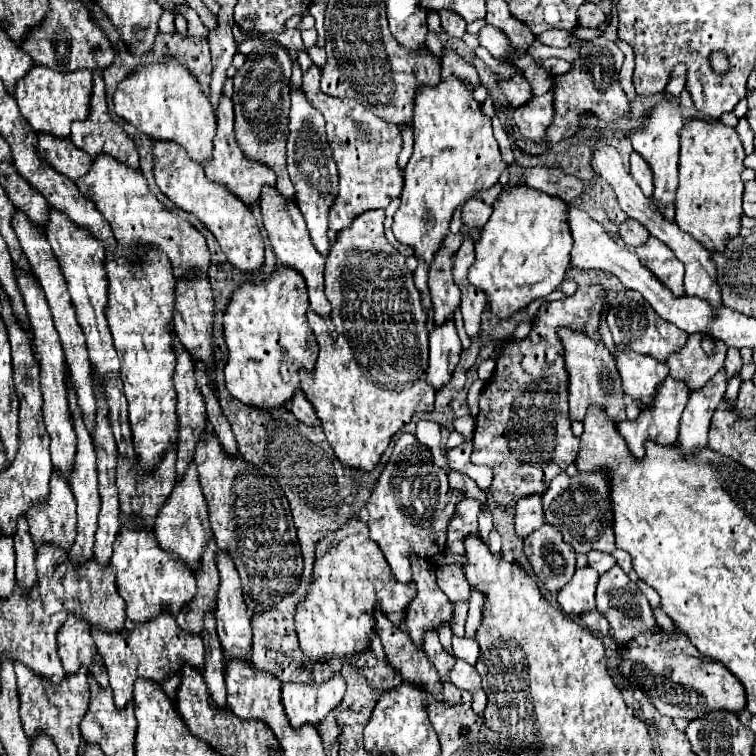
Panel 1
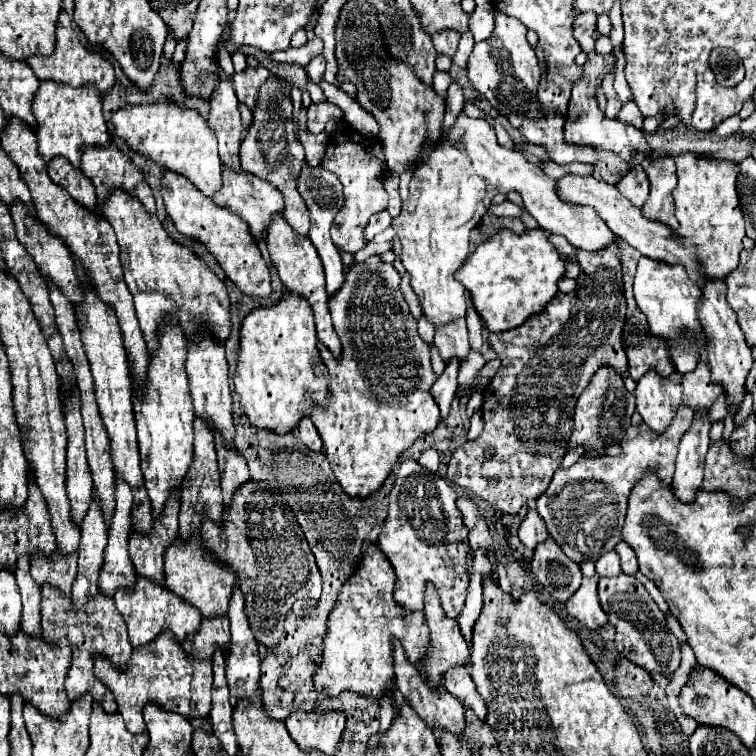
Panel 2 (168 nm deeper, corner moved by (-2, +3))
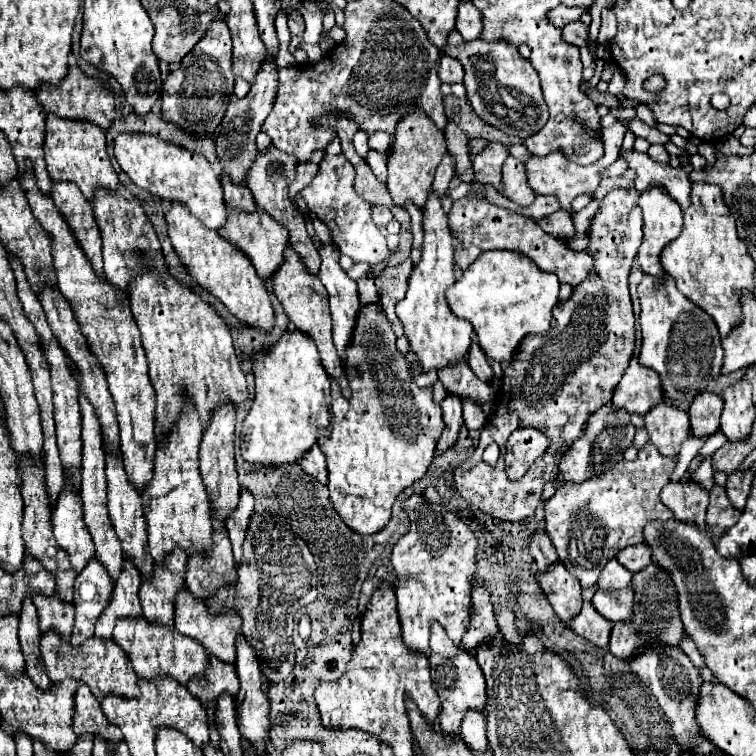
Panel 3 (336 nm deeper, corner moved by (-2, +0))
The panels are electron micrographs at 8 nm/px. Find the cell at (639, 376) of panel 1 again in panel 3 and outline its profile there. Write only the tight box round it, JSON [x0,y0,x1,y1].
[644,402,688,456]

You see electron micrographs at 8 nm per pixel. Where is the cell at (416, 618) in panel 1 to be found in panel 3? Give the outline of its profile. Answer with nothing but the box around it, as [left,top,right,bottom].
[428,624,486,734]

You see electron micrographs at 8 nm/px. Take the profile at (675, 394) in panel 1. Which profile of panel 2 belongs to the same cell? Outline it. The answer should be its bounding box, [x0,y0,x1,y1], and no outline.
[536,405,692,565]

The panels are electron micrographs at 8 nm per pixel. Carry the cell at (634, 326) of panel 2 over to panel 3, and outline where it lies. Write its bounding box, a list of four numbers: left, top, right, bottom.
[612,356,662,414]

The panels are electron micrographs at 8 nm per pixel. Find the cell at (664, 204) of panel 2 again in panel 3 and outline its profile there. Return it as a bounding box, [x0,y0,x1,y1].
[638,188,682,276]

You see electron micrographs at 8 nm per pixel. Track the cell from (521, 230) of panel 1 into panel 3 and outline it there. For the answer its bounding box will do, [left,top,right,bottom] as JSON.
[446,250,558,362]

